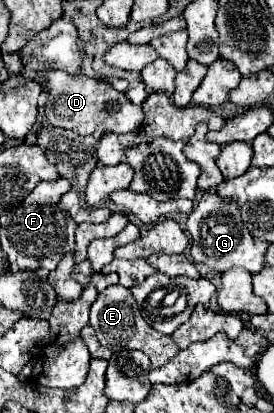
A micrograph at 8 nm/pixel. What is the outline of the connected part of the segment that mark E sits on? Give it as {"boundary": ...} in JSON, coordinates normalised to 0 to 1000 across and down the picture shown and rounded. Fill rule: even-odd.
{"boundary":[[[409,690],[358,714],[358,724],[328,743],[328,787],[350,801],[350,816],[380,840],[394,840],[401,850],[504,845],[504,850],[518,850],[547,864],[555,893],[606,884],[657,850],[620,811],[591,811],[591,806],[577,806],[569,797],[555,797],[547,787],[526,782],[482,709],[445,690]]]}

